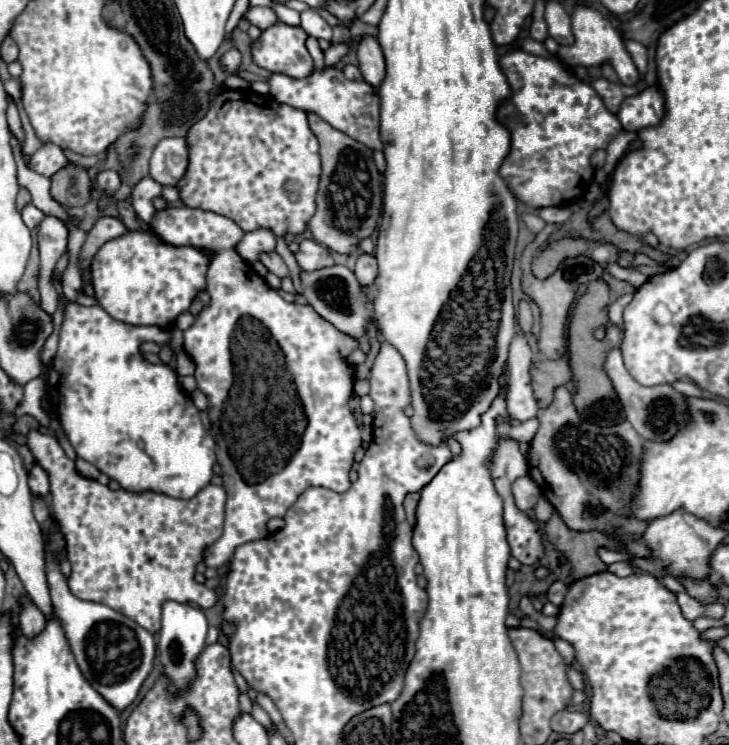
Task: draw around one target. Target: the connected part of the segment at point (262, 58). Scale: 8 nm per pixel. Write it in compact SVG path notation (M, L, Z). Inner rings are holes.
M276 21L252 41L252 61L270 71L304 79L314 73L314 61L306 49L306 31Z

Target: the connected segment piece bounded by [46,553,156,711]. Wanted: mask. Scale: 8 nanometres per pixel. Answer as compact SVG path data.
M46 553L46 577L56 617L64 629L66 641L82 675L116 711L124 711L128 705L132 705L140 685L152 669L152 661L156 657L156 641L152 633L102 603L74 597L52 553Z

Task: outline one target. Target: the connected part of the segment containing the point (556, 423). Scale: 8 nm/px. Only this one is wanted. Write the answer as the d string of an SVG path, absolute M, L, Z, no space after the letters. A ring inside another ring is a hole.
M558 387L554 401L538 409L538 421L540 427L528 449L528 475L570 529L612 531L616 525L614 519L628 515L630 501L638 491L642 437L628 421L614 427L596 427L580 419L566 387ZM586 505L602 505L608 511L596 519L584 519L582 511Z

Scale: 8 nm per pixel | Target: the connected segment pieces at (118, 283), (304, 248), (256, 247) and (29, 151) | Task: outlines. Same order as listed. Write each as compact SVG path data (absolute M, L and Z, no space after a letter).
M130 231L118 239L112 239L100 247L92 263L92 279L98 303L114 317L130 325L158 325L164 329L172 329L176 317L188 311L192 299L200 289L206 287L206 269L208 269L208 253L196 247L172 247L152 233Z
M304 239L300 243L300 249L296 253L296 261L298 261L300 269L304 269L304 271L316 271L320 267L334 265L332 253L324 245L316 243L314 239Z
M254 229L244 235L244 239L238 243L236 249L240 251L240 257L246 263L254 263L258 261L260 251L274 251L274 247L276 247L276 235L270 229Z
M21 98L18 102L19 107L19 114L22 122L23 129L26 134L25 141L22 145L22 152L26 155L32 155L34 154L38 149L41 148L42 143L41 141L36 137L36 134L30 124L30 121L25 113L25 111L22 108L22 101Z

